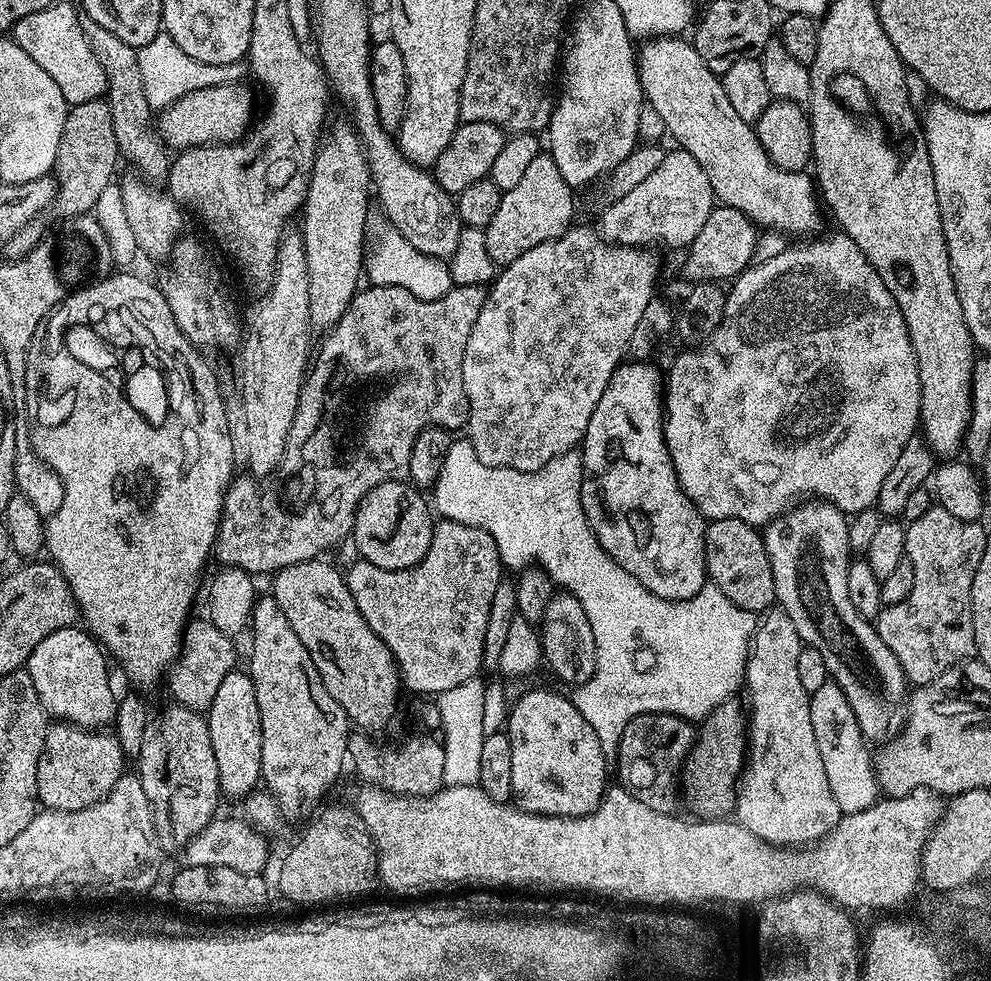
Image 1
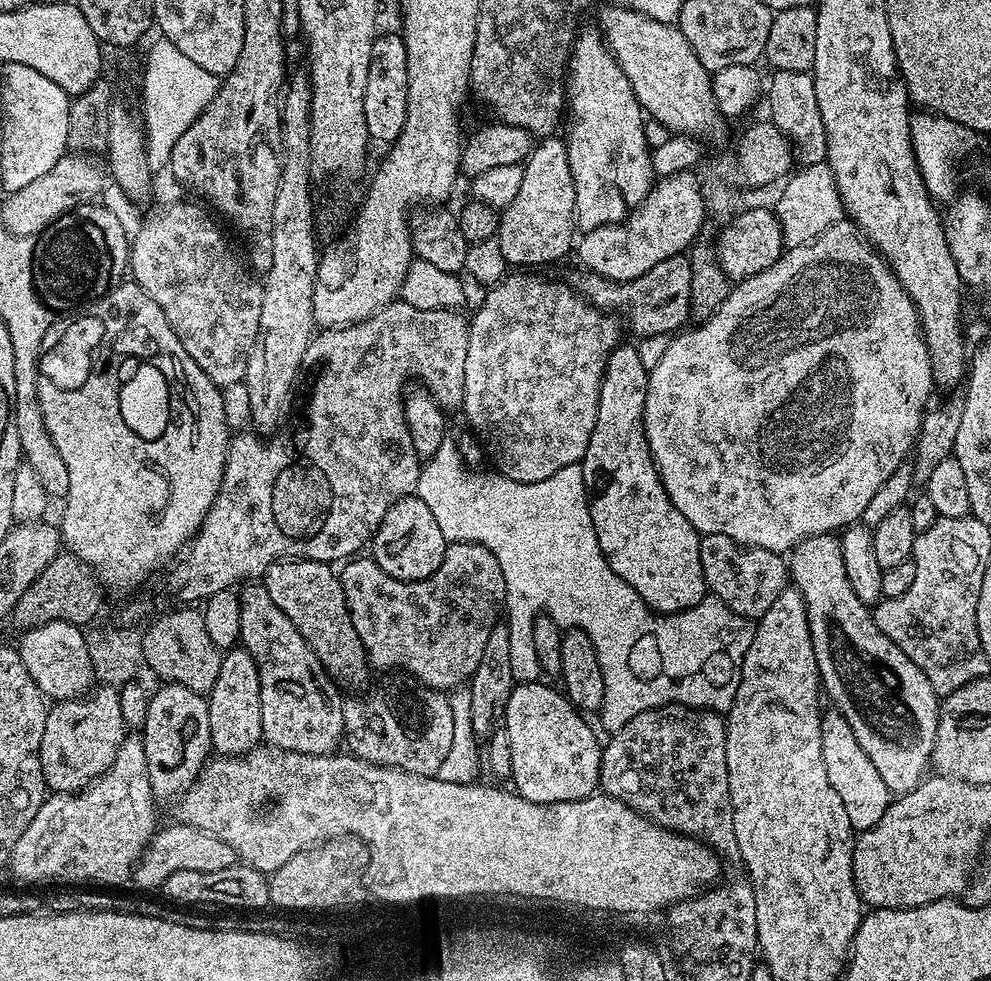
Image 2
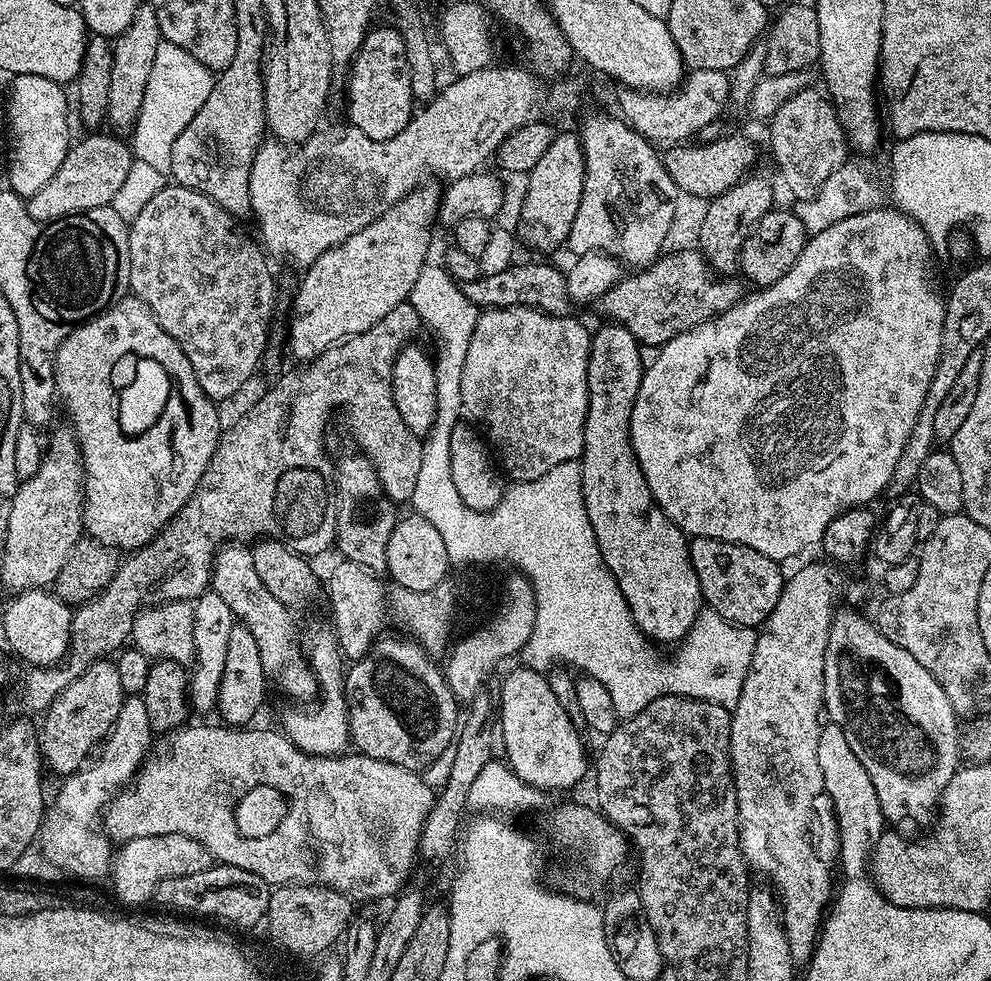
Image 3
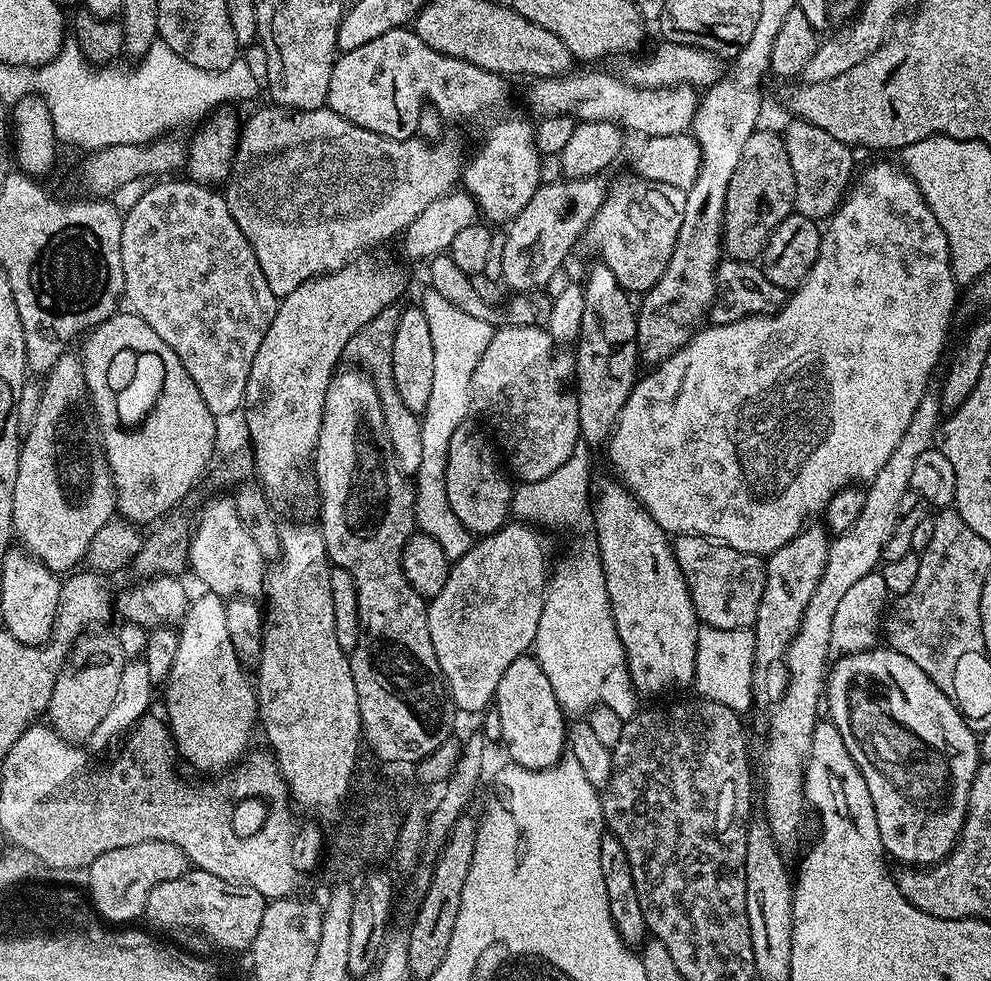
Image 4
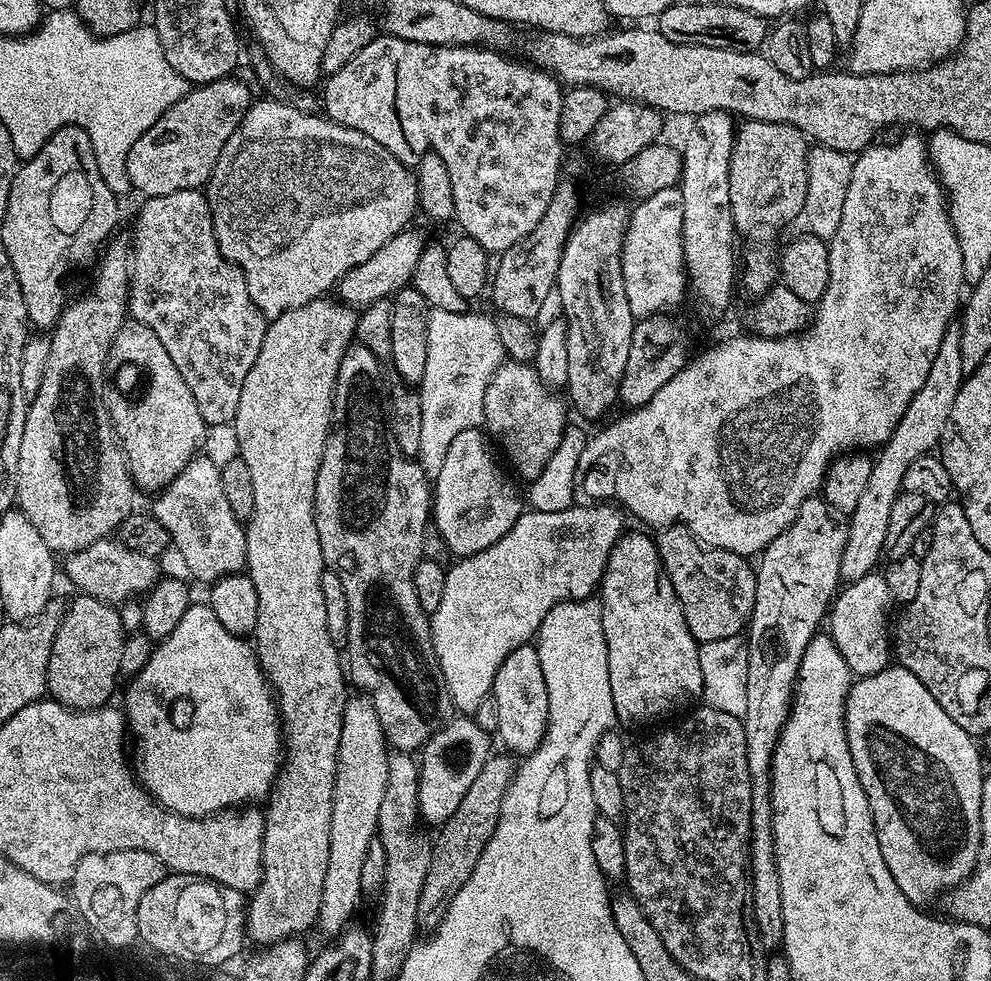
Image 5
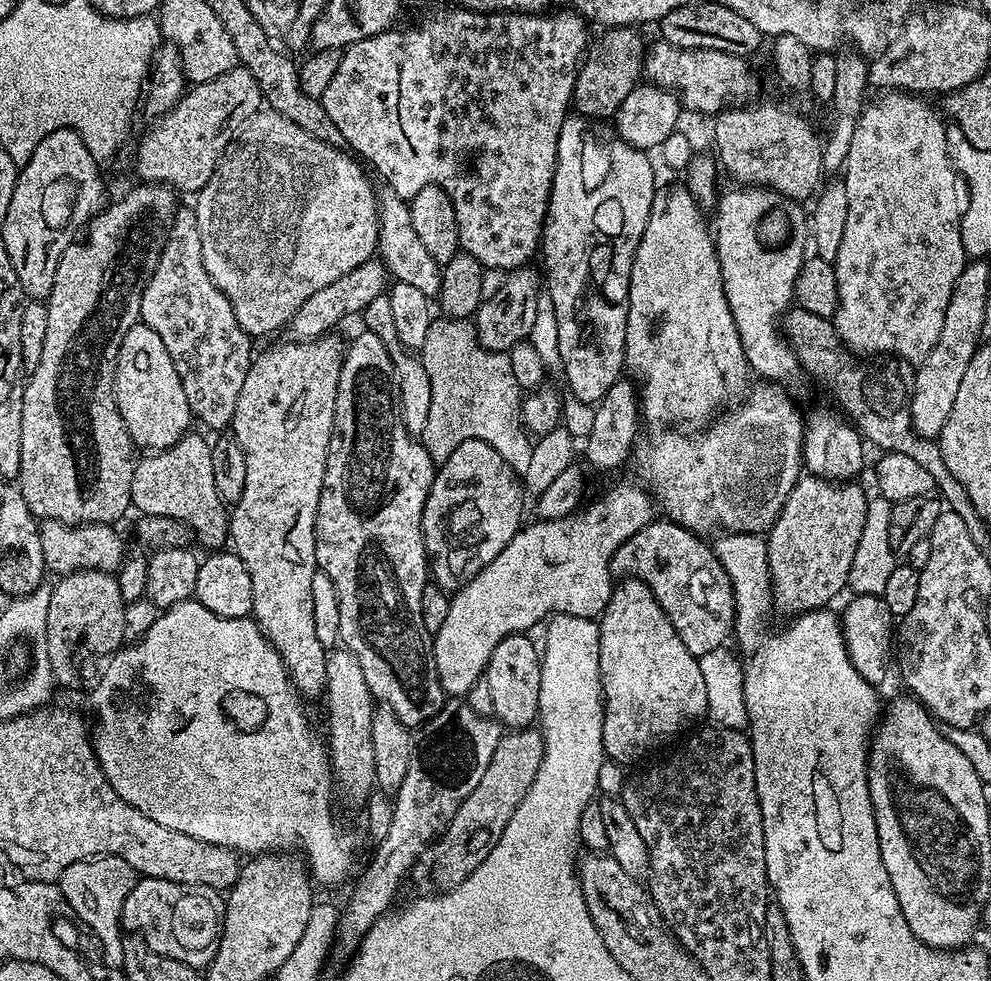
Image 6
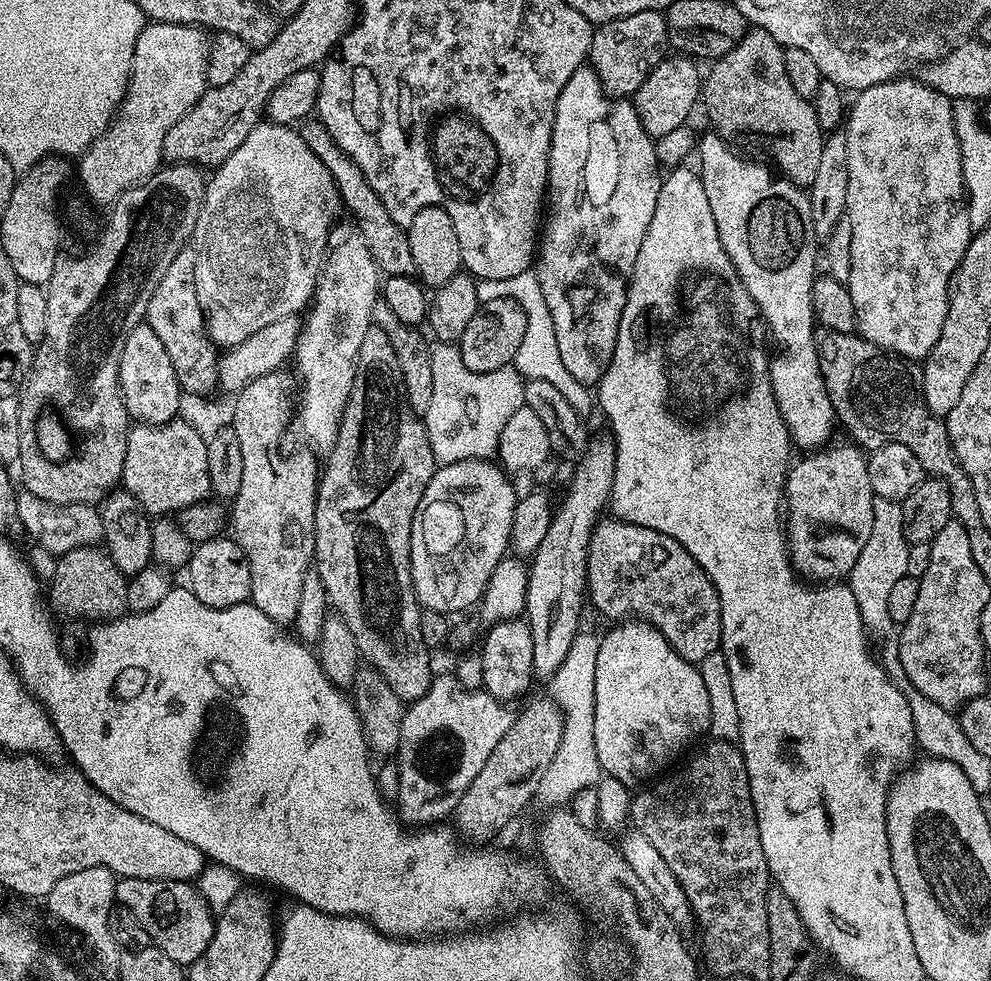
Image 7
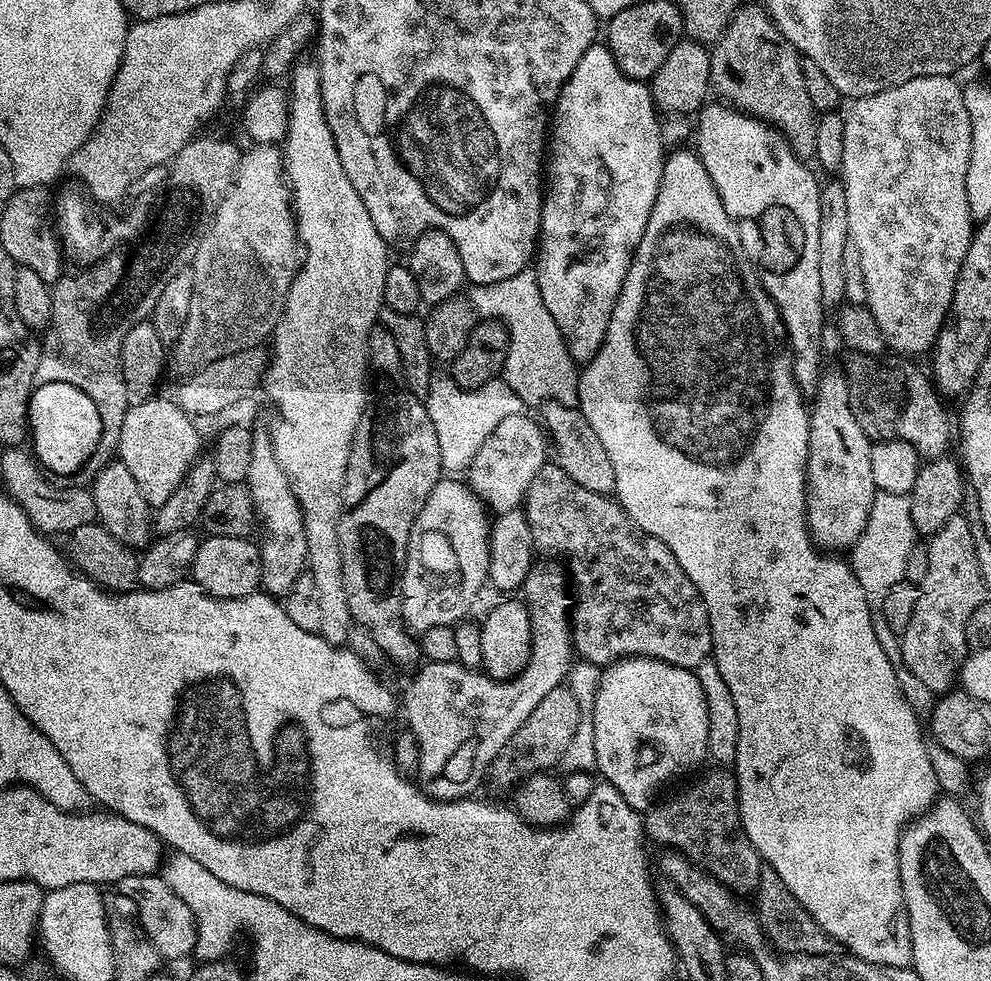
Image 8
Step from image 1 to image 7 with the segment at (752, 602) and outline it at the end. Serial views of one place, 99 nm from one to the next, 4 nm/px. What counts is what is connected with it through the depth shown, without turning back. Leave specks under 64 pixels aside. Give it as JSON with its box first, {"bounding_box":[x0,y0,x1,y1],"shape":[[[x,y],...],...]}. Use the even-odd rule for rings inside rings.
{"bounding_box":[586,518,722,665],"shape":[[[615,518],[601,519],[592,532],[588,547],[586,596],[590,604],[593,604],[606,619],[612,620],[608,622],[639,618],[653,624],[664,635],[666,642],[670,642],[673,650],[691,664],[699,665],[701,660],[720,651],[722,610],[714,582],[710,582],[702,566],[698,566],[698,562],[690,558],[690,554],[682,545],[658,530],[650,530],[646,526]]]}

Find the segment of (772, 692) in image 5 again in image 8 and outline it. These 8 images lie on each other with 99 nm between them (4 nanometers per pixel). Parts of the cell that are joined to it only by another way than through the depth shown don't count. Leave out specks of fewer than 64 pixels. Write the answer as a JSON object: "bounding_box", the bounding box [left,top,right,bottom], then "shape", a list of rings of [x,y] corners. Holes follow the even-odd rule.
{"bounding_box":[806,367,877,550],"shape":[[[825,367],[820,373],[820,381],[810,400],[808,418],[808,461],[806,462],[806,482],[808,492],[808,532],[817,548],[821,550],[851,549],[859,540],[870,518],[871,503],[877,490],[874,486],[874,473],[870,467],[870,450],[873,441],[858,426],[858,418],[850,410],[850,390],[845,369]]]}

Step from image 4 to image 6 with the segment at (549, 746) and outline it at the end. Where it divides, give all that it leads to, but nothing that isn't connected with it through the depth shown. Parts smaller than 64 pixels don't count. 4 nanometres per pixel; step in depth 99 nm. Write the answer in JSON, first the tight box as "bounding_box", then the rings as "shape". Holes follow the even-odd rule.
{"bounding_box":[486,634,542,730],"shape":[[[528,634],[507,636],[498,642],[498,646],[494,646],[494,654],[490,654],[486,677],[490,684],[493,717],[508,730],[535,725],[540,715],[538,690],[542,686],[542,652],[532,638]]]}

